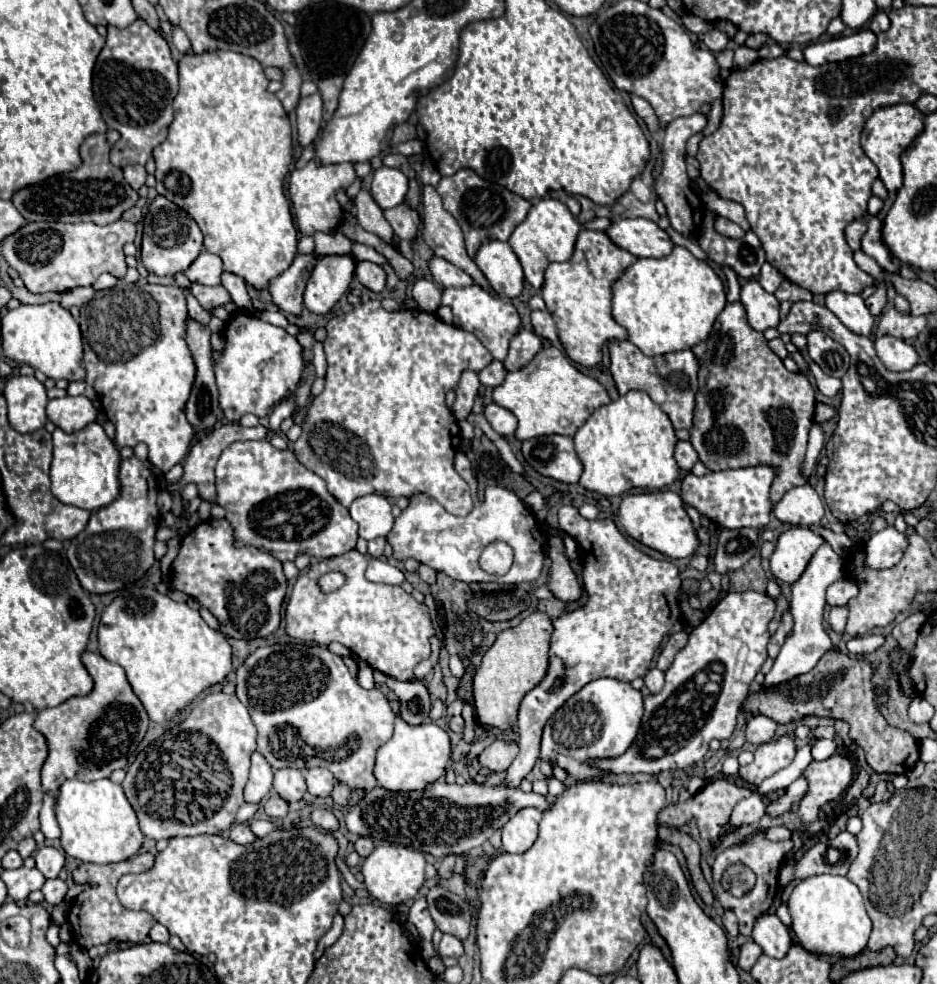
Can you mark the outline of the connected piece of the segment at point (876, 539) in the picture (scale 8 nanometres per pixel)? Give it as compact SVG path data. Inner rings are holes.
M893 526L871 534L865 542L865 566L871 570L885 570L895 566L907 548L905 534L897 532Z

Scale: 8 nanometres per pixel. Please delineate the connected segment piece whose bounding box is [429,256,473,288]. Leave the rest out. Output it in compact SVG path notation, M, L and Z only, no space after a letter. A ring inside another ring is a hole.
M435 256L435 258L429 262L429 268L431 268L431 274L433 274L435 282L443 284L445 288L449 288L449 286L465 288L465 286L471 286L471 284L473 284L473 278L471 278L467 272L459 270L457 266L449 264L449 262L443 260L443 258L437 258L437 256Z

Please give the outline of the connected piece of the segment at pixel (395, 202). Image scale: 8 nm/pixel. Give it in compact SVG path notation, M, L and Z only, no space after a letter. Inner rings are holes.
M381 166L373 172L371 196L383 210L399 206L407 194L407 188L407 176L397 168Z

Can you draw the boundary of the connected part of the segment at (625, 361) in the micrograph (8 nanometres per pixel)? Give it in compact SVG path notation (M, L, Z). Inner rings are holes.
M613 340L609 344L609 352L611 352L611 374L613 374L613 380L617 384L619 394L627 394L631 390L643 390L671 418L675 430L693 426L695 394L699 388L697 386L699 360L695 358L695 354L691 350L663 354L663 356L645 356L629 340L625 340L625 342Z

